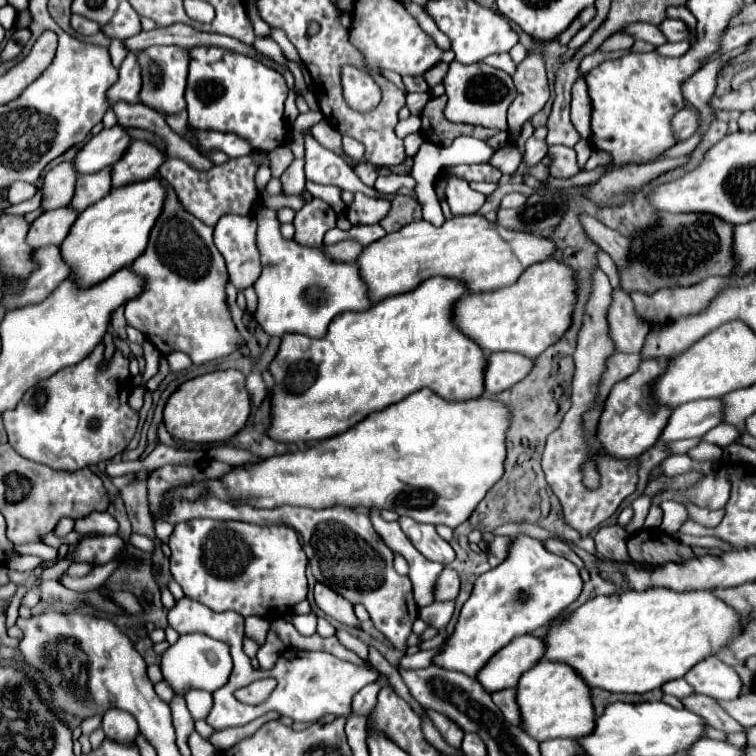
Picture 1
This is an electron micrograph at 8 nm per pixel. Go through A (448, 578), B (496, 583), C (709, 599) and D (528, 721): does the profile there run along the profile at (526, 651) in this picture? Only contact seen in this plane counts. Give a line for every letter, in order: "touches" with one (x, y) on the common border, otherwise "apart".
A: apart
B: touches (502, 648)
C: touches (543, 650)
D: touches (525, 671)

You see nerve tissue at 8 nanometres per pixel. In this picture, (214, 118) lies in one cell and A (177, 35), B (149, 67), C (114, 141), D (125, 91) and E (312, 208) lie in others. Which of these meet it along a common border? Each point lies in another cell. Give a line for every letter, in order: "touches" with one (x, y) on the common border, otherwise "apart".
A: touches (247, 56)
B: touches (186, 80)
C: apart
D: apart
E: apart

